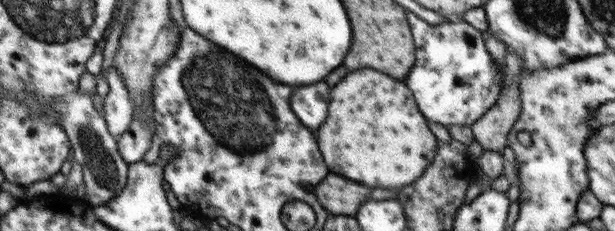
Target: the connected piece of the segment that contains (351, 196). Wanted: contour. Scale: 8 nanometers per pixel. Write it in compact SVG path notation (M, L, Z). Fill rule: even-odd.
M328 175L314 192L324 209L334 215L356 215L358 207L368 199L370 187L352 183L338 175Z

